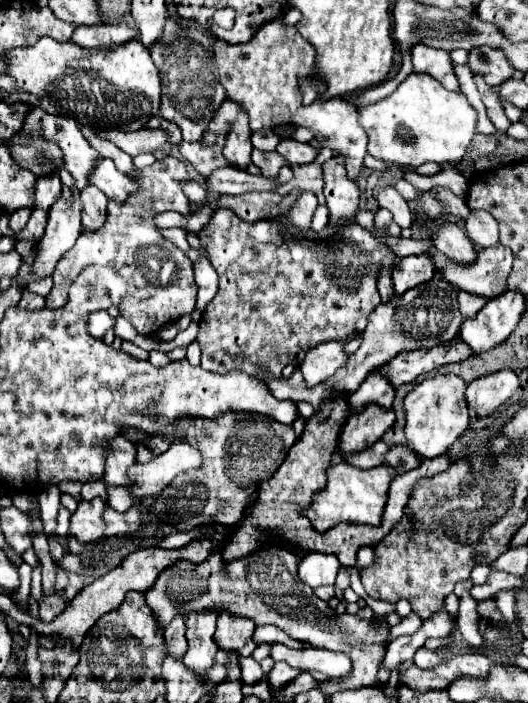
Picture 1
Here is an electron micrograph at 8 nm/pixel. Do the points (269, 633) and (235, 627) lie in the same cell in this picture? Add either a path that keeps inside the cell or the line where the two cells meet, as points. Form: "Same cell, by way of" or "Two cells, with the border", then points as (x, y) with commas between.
Two cells, with the border (256, 625), (256, 628), (254, 629), (252, 635), (252, 639), (253, 642), (255, 642), (255, 644), (258, 645)

